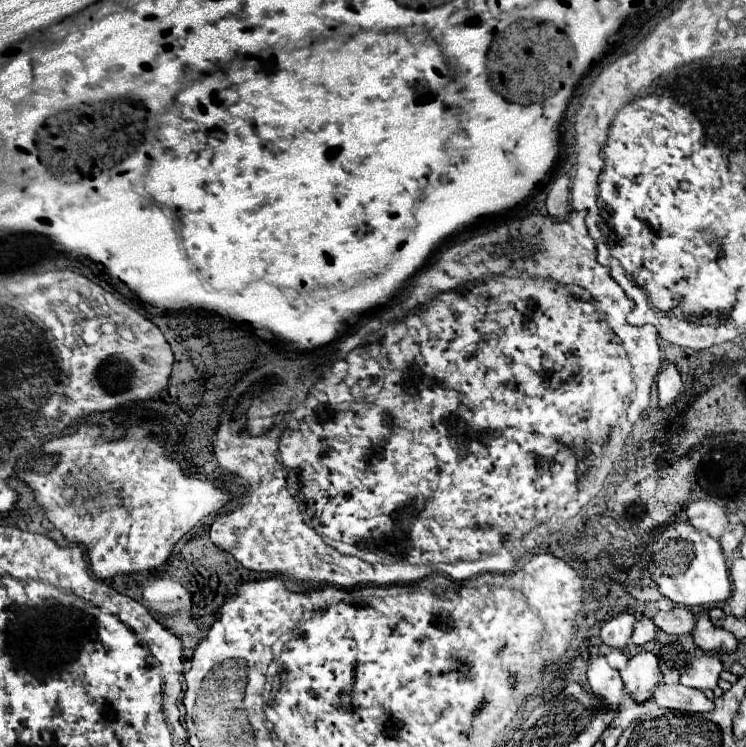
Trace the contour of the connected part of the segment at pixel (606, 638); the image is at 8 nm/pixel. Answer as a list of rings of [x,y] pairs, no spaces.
[[[619,614],[611,620],[607,620],[601,628],[601,640],[611,648],[623,650],[631,642],[635,622],[637,622],[637,618],[633,614]]]

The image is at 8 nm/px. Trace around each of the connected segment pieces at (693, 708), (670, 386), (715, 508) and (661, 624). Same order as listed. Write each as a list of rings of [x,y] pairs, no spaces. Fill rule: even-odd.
[[[659,684],[653,696],[655,698],[649,702],[657,704],[661,708],[679,710],[679,712],[711,712],[715,708],[713,700],[709,700],[703,692],[691,690],[681,684],[675,684],[675,686]]]
[[[667,364],[657,376],[657,390],[659,390],[659,410],[665,412],[673,406],[675,398],[681,392],[681,376],[673,364]]]
[[[697,500],[687,506],[687,520],[695,530],[703,530],[713,538],[721,538],[729,518],[723,506],[711,500]]]
[[[675,608],[671,612],[657,612],[655,616],[655,626],[667,634],[683,636],[683,634],[693,634],[695,628],[695,614],[687,608]]]

